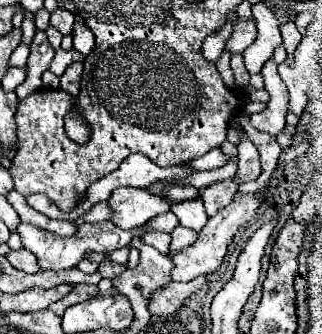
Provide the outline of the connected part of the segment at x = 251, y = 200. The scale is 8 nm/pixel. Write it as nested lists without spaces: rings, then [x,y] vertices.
[[[237,192],[231,204],[227,204],[225,208],[221,208],[215,216],[211,216],[211,218],[207,220],[207,224],[205,224],[203,230],[199,232],[197,242],[195,242],[193,246],[185,248],[183,252],[179,252],[175,258],[171,258],[173,264],[175,264],[175,270],[173,270],[171,278],[173,278],[175,282],[189,282],[189,280],[193,280],[195,276],[215,272],[215,270],[221,266],[223,256],[227,254],[227,246],[231,244],[235,232],[237,232],[249,218],[253,218],[255,210],[259,208],[259,204],[261,204],[263,200],[265,200],[265,194],[263,194],[263,192],[253,192],[253,194]]]

